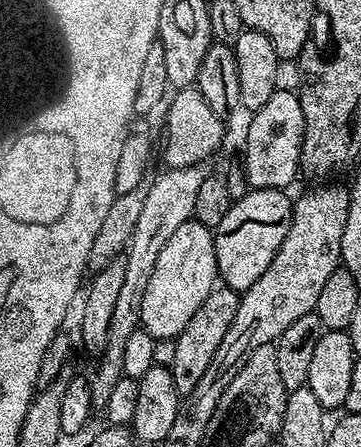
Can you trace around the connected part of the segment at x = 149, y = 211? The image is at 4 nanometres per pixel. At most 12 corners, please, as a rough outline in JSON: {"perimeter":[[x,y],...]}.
{"perimeter":[[198,165],[154,178],[125,256],[109,335],[90,374],[96,407],[123,376],[157,255],[192,220]]}

